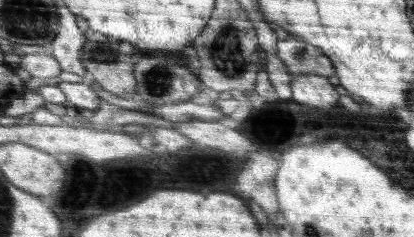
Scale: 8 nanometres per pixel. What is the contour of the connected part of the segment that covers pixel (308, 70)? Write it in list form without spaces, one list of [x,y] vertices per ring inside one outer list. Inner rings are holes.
[[[291,34],[286,40],[276,43],[276,56],[286,64],[291,76],[296,74],[318,74],[329,78],[334,67],[325,52],[306,40]]]

